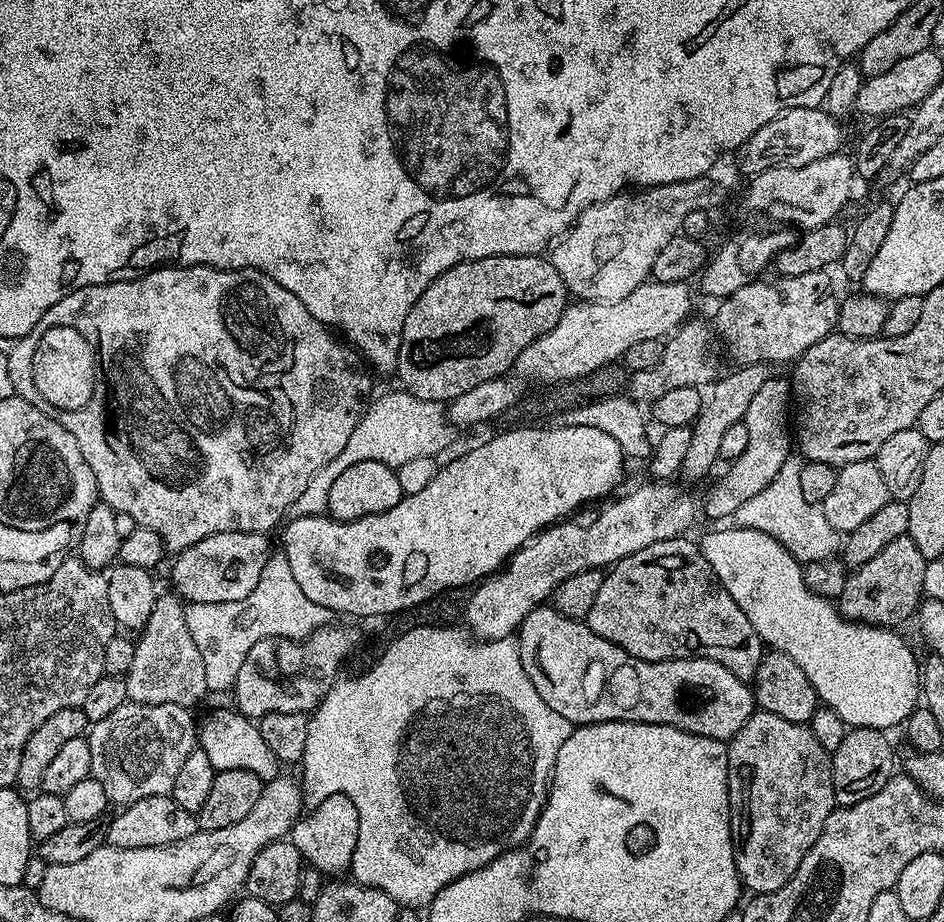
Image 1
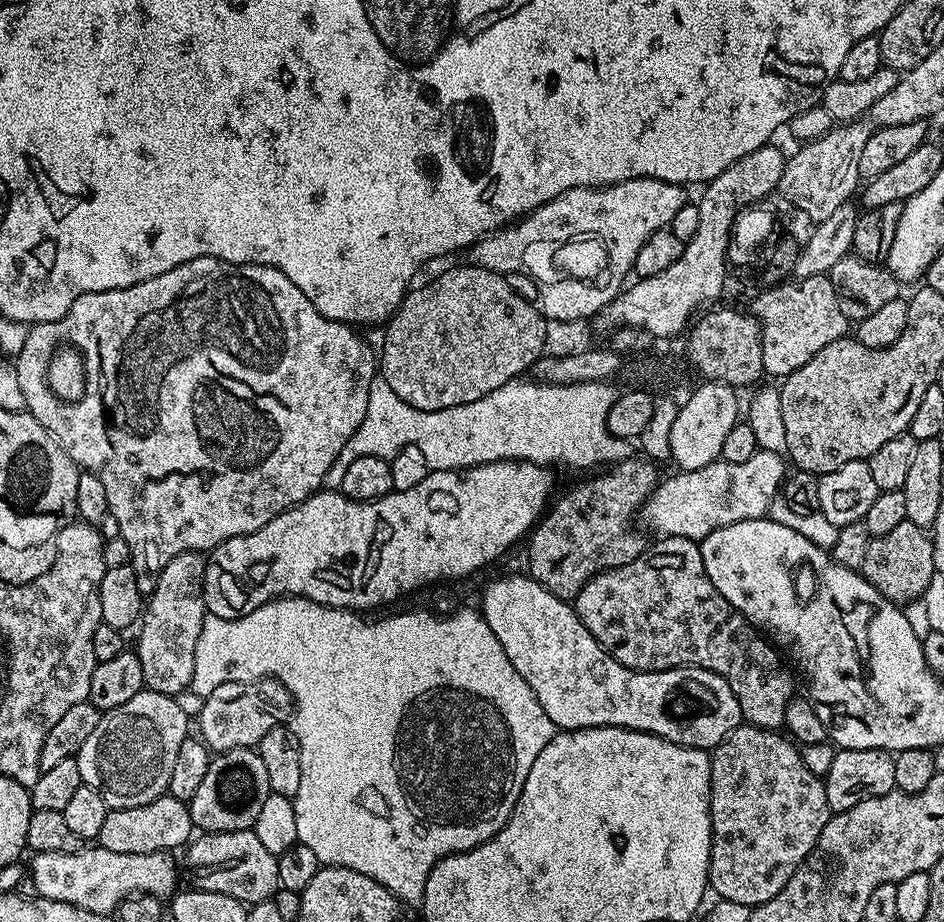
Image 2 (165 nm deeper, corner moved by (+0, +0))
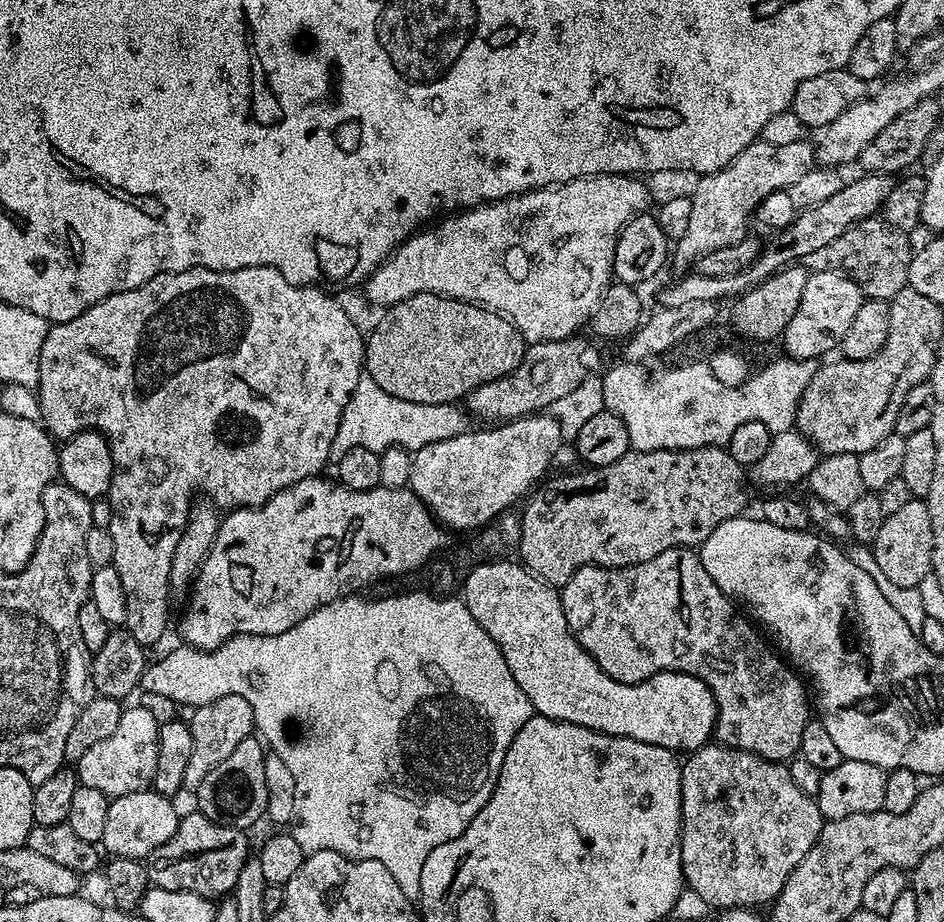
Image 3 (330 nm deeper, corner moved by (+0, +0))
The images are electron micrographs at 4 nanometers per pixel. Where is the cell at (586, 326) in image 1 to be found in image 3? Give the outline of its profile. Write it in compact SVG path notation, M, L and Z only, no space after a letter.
M767 138L746 146L734 162L730 162L722 170L710 172L699 177L696 189L690 192L690 223L686 234L675 241L674 260L680 264L695 265L702 254L710 254L710 250L718 250L722 246L737 244L749 235L748 220L753 219L756 208L766 198L766 194L783 192L802 174L806 174L814 166L814 148L804 140L788 140L785 144L771 144Z

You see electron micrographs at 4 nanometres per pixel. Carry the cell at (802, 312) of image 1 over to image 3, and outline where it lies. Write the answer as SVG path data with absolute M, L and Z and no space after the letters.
M835 270L823 271L813 271L809 275L802 302L798 302L798 311L794 318L790 318L790 326L786 326L784 331L782 345L784 344L785 350L788 351L785 353L793 360L819 361L835 353L842 338L846 338L846 330L850 326L850 321L854 319L858 306L862 306L865 299L860 293L860 287L850 277Z

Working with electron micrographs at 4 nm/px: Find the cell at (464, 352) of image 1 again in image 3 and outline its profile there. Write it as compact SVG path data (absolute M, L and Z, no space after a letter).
M419 292L402 302L391 305L385 312L388 313L377 322L376 329L372 333L370 331L367 333L364 345L363 371L370 378L374 378L374 382L378 382L378 386L382 386L382 390L386 390L386 394L390 394L394 398L402 398L406 402L455 404L463 401L478 386L486 386L486 382L494 382L494 378L502 378L506 374L513 372L522 362L526 351L526 341L522 338L520 331L505 316L501 316L498 312L492 312L489 308L484 308L480 304L467 304L465 300L455 300L449 296Z

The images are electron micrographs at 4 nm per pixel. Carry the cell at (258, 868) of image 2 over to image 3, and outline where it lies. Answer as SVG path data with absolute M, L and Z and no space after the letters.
M192 810L189 816L181 815L178 830L174 830L174 838L170 838L170 842L162 842L162 846L158 846L158 850L148 856L146 867L149 885L162 890L186 890L209 898L227 897L238 882L238 874L242 874L242 866L250 859L248 840L244 836L247 835L241 829L222 826L206 818L199 810Z

